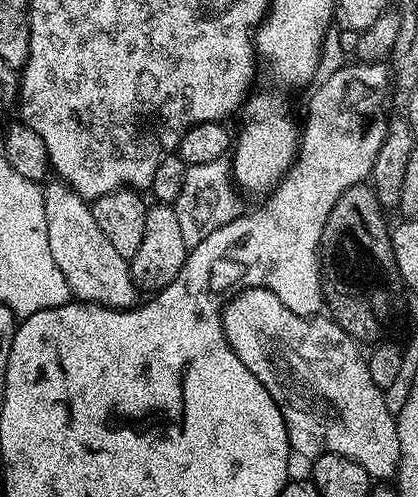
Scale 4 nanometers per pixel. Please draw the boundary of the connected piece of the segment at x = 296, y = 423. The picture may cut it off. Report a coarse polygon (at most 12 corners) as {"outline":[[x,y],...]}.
{"outline":[[268,287],[221,324],[294,456],[396,476],[397,420],[358,340]]}

